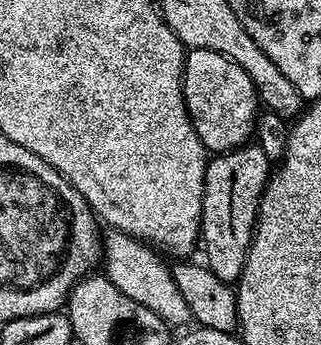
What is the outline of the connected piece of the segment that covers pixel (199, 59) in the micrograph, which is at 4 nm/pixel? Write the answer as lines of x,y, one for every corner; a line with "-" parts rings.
189,49
186,65
182,68
182,89
190,121
207,153
230,152
233,148
242,147
255,135
260,115
258,91
245,70
224,54

